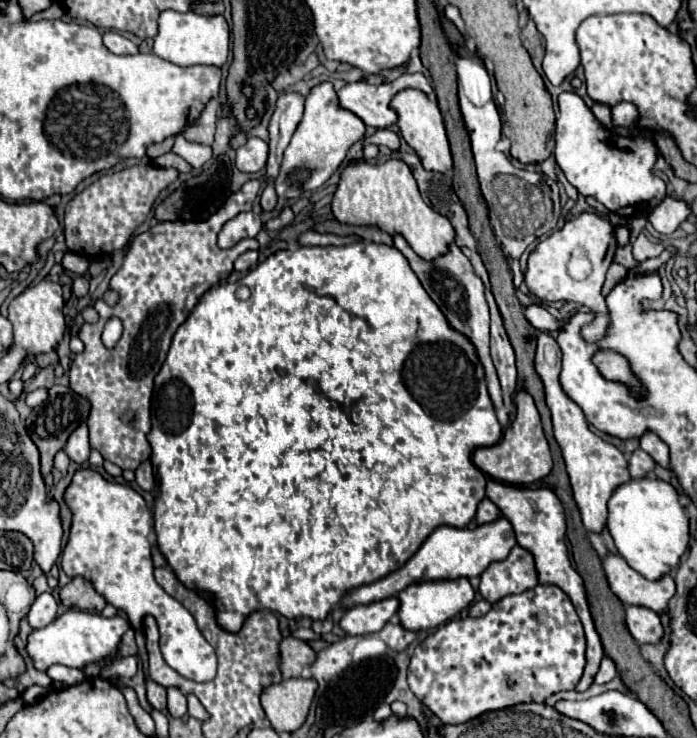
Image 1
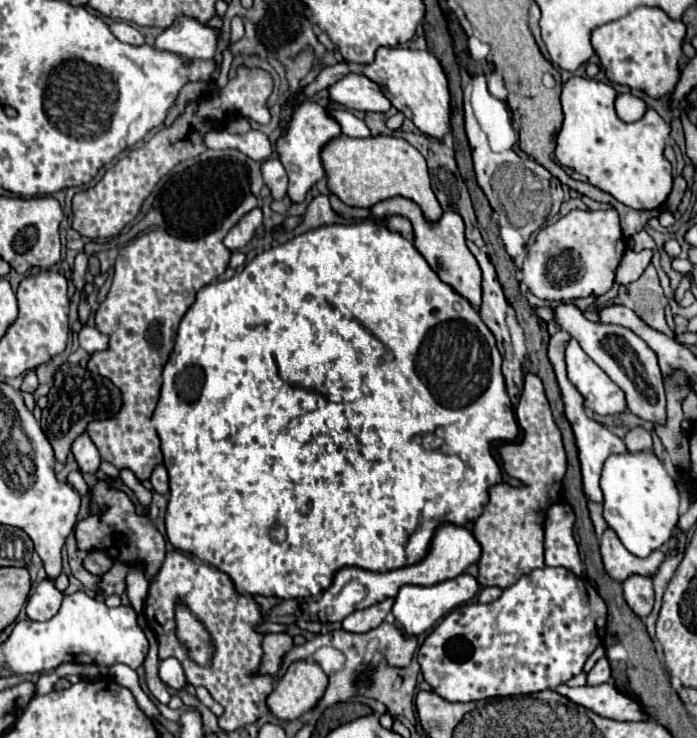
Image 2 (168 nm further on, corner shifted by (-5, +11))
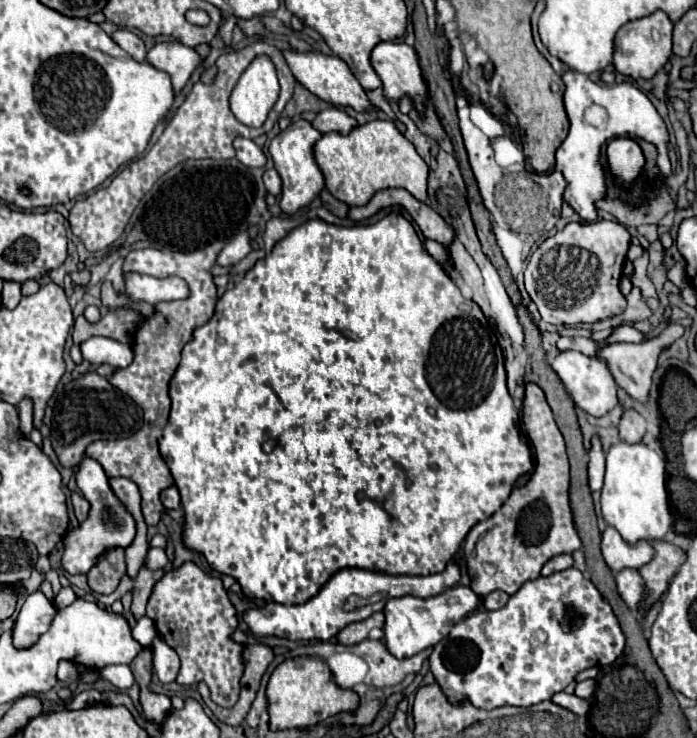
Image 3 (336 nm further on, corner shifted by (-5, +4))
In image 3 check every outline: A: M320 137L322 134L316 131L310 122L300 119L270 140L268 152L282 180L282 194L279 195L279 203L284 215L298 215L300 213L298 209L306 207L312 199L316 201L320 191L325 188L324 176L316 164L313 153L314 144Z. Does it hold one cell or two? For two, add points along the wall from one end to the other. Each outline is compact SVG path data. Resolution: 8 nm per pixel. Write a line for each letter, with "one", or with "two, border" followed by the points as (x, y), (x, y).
A: one

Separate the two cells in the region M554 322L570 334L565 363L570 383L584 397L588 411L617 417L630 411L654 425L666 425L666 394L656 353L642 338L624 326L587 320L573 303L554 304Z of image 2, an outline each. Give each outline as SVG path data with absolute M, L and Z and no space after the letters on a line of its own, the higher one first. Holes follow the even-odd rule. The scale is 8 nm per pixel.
M571 302L554 304L552 312L554 312L553 321L557 326L568 332L571 338L576 339L585 355L590 356L593 363L596 363L601 371L606 372L609 379L624 391L627 411L656 426L665 426L667 412L663 377L656 353L648 344L624 326L587 320L582 311Z
M574 338L566 346L565 363L570 383L584 397L584 407L590 413L617 417L627 411L624 391L593 363L590 356L585 355Z

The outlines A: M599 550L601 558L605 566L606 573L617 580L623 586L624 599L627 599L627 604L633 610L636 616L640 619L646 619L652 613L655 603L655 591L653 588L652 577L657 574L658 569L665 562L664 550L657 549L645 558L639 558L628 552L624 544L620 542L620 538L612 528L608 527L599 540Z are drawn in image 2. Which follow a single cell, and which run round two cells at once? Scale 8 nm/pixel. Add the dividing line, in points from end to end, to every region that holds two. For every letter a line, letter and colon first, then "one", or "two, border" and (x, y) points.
A: two, border (651, 578), (645, 573), (633, 573), (620, 582)

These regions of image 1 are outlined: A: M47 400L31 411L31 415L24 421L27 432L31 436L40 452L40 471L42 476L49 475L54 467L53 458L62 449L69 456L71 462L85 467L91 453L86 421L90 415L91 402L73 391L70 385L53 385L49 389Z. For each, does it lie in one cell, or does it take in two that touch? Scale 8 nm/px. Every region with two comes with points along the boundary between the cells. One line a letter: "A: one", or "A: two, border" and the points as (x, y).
A: two, border (85, 424), (82, 423), (69, 436), (64, 448)

